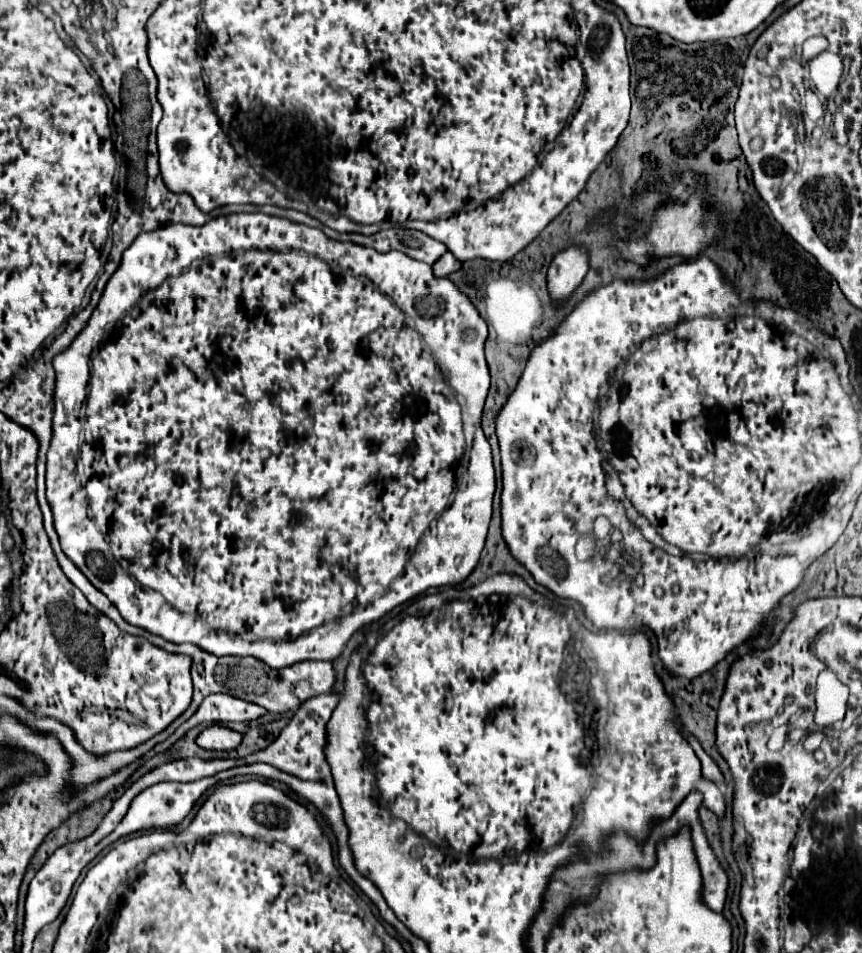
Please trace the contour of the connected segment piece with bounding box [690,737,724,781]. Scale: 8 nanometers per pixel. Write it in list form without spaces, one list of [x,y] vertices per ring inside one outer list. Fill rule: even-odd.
[[[690,737],[690,741],[692,741],[692,749],[696,749],[696,755],[700,757],[704,777],[708,777],[710,781],[724,781],[724,777],[722,777],[722,773],[720,773],[718,765],[716,765],[716,763],[714,763],[706,753],[704,753],[704,749],[700,747],[700,743],[698,743],[694,737]]]

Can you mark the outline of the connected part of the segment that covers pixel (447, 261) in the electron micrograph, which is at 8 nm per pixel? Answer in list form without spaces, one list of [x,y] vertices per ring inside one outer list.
[[[444,253],[444,255],[432,265],[432,269],[434,269],[434,275],[436,275],[436,277],[448,277],[448,275],[454,273],[456,269],[460,269],[460,263],[452,257],[452,253]]]

